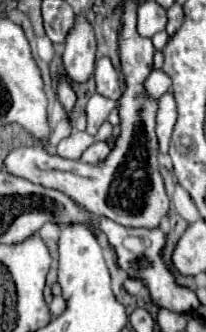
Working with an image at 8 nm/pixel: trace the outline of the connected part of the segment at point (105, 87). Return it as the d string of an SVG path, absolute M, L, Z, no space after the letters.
M101 57L95 65L95 83L97 83L97 93L101 93L107 99L117 101L121 97L121 81L119 73L113 69L109 57Z

